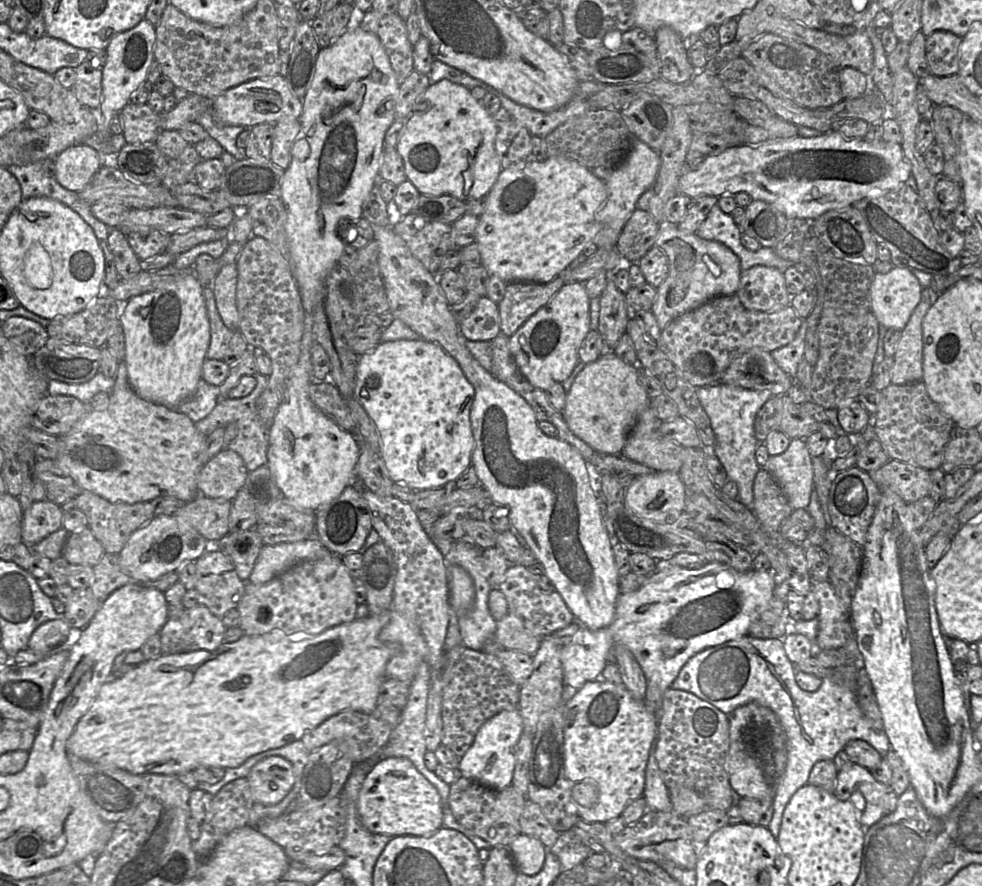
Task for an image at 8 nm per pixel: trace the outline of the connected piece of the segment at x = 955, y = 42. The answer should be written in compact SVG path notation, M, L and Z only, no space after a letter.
M941 30L926 38L925 53L930 75L946 77L958 74L961 41L961 37Z

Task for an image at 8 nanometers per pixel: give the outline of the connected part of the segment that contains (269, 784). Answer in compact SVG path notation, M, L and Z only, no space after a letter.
M270 756L252 767L247 776L255 802L275 805L291 791L295 778L290 761Z

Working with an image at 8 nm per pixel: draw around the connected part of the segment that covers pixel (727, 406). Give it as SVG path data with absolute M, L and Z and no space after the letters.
M720 383L697 387L697 396L715 434L715 455L725 468L728 479L737 484L738 500L753 511L754 480L763 468L756 461L755 453L760 442L755 436L754 423L758 411L774 395L769 390L750 390Z

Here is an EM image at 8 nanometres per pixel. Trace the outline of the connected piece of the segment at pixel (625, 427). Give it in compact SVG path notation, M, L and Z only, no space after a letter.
M614 352L601 355L585 365L566 395L566 403L562 411L566 424L578 438L600 453L620 454L639 415L649 406L650 398L639 382L638 368L639 365L624 362Z

